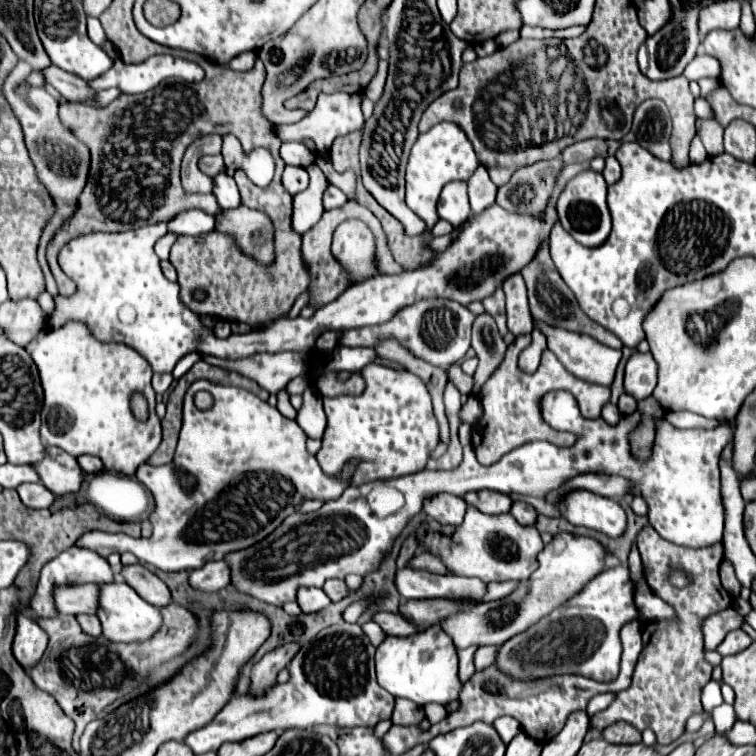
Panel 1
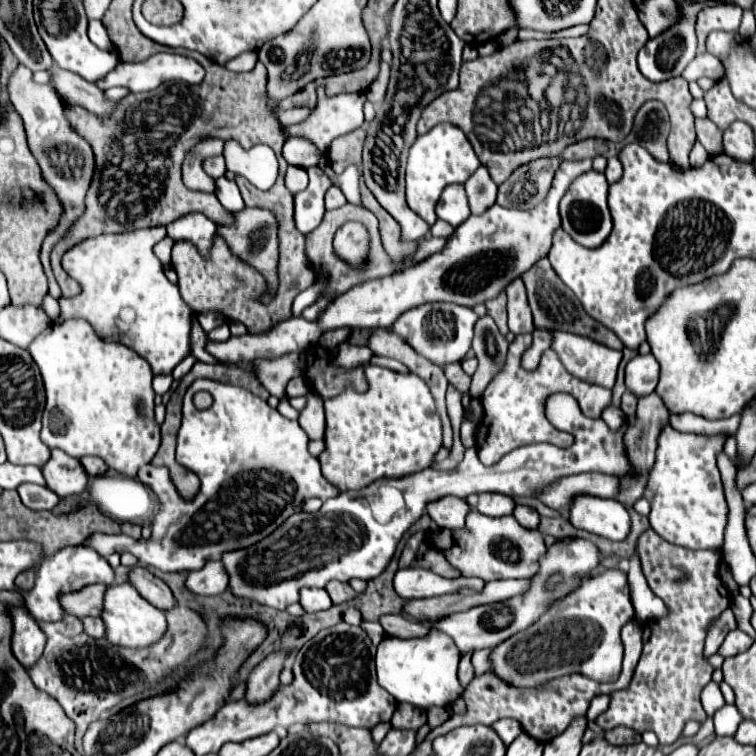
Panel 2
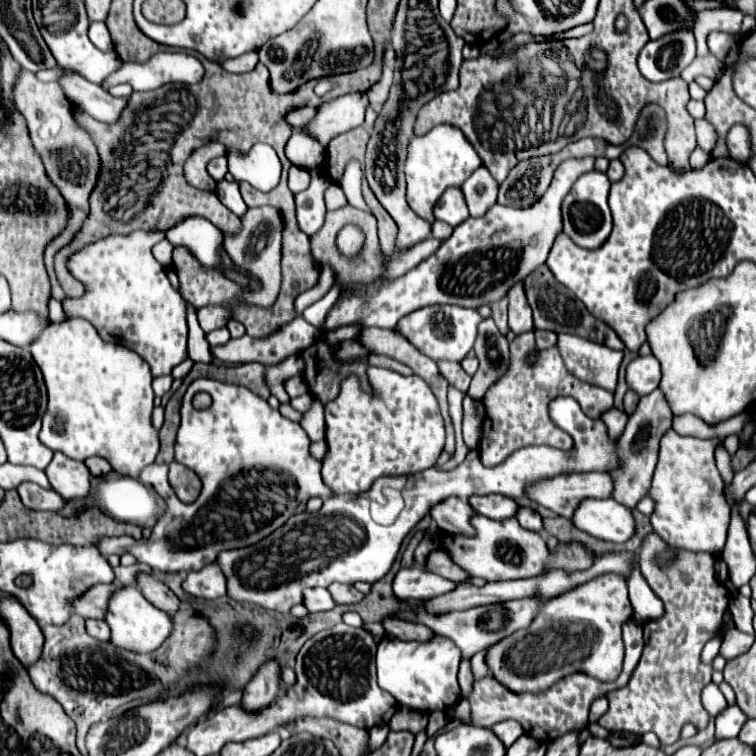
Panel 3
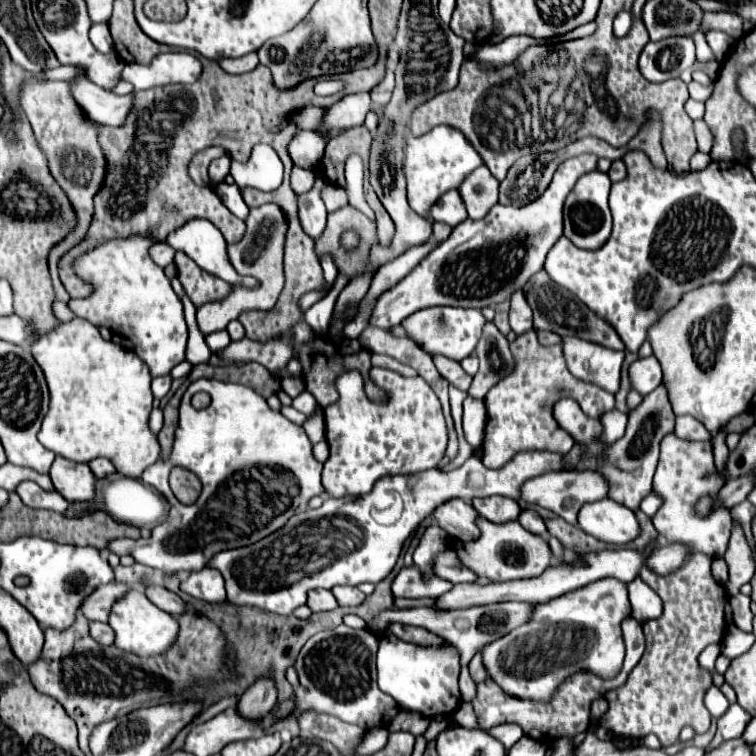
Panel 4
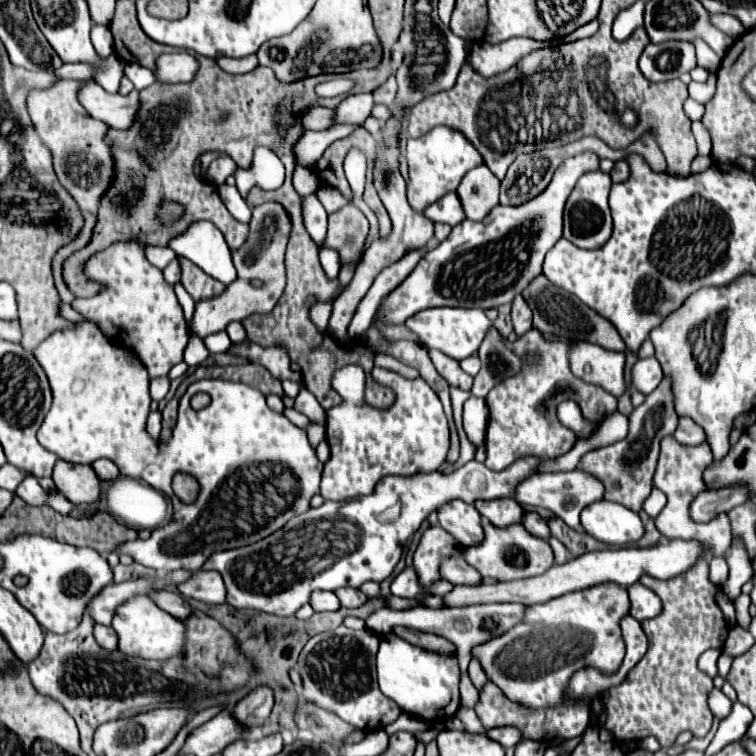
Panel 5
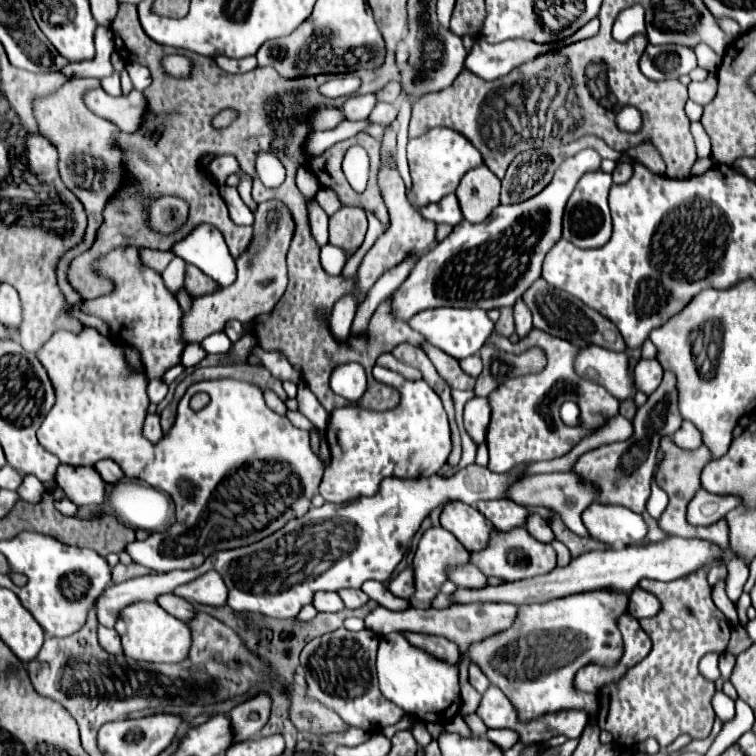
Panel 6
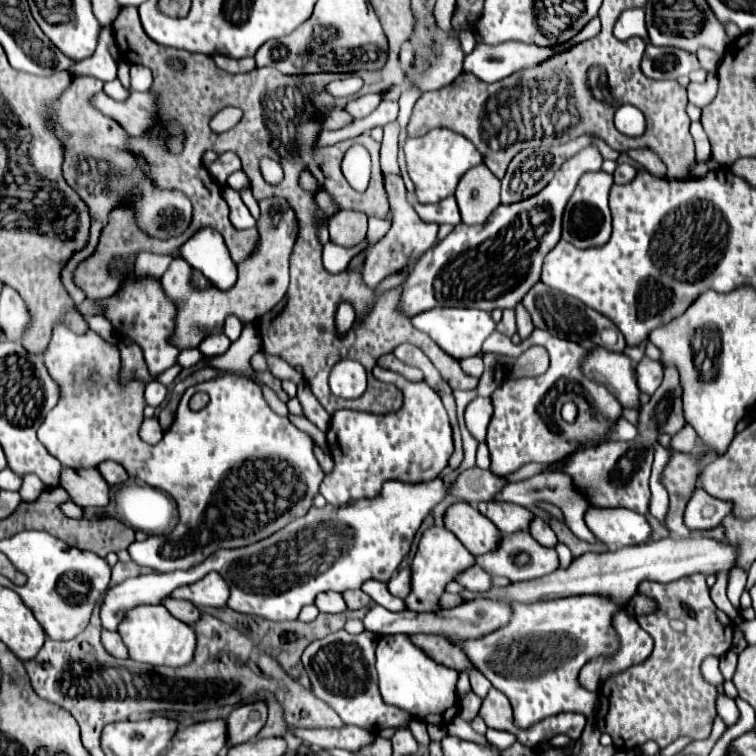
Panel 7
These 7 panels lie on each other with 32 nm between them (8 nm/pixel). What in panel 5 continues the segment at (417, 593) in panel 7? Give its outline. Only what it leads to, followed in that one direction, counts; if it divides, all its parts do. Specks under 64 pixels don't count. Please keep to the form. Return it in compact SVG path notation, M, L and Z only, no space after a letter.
M430 526L422 534L422 540L414 552L414 568L424 586L430 586L434 580L440 580L440 574L438 574L440 558L450 554L456 554L462 558L458 550L458 542L440 526Z

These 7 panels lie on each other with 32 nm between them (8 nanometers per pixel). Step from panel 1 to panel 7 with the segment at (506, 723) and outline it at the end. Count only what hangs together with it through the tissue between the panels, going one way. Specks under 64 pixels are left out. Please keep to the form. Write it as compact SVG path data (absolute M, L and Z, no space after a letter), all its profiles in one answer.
M488 730L486 732L486 738L488 738L488 742L492 742L498 750L506 750L508 746L512 746L514 742L516 742L516 736L514 734L508 734L508 732L504 732L504 730Z

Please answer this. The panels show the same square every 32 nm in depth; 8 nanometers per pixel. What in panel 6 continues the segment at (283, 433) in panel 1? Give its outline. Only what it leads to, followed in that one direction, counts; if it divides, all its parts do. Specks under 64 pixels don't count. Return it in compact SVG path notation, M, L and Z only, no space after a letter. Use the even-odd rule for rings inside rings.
M232 378L196 382L186 390L182 402L178 404L178 416L172 430L166 434L166 438L156 444L156 458L144 468L142 476L142 480L152 488L170 494L176 506L176 522L168 528L168 532L154 532L142 542L130 542L126 546L126 552L136 564L142 564L156 572L188 570L202 566L214 550L228 550L254 544L280 530L288 520L306 514L312 496L318 494L322 472L324 464L312 452L308 432L292 426L286 416L278 416L276 412L272 412L266 406L262 390L258 386ZM196 392L206 392L210 396L210 404L200 412L194 412L188 406L190 398ZM180 478L186 478L196 486L194 496L190 500L184 498L176 488L176 482ZM186 516L202 516L202 538L188 528Z

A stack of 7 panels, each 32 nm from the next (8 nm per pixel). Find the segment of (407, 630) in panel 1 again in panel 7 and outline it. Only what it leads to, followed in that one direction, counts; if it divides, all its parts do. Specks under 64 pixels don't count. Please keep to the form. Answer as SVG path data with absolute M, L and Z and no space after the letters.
M414 634L414 636L408 636L416 646L420 646L430 658L434 658L436 662L444 664L444 666L450 666L454 670L470 670L470 662L468 658L464 656L464 652L454 644L450 642L448 638L444 636L434 636L434 634Z

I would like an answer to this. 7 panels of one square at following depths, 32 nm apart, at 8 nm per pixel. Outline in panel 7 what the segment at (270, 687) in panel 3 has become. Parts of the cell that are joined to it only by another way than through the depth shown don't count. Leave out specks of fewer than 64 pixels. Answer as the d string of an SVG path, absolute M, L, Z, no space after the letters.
M254 702L238 706L228 716L228 740L230 746L242 744L252 740L268 718L268 704L266 702Z

